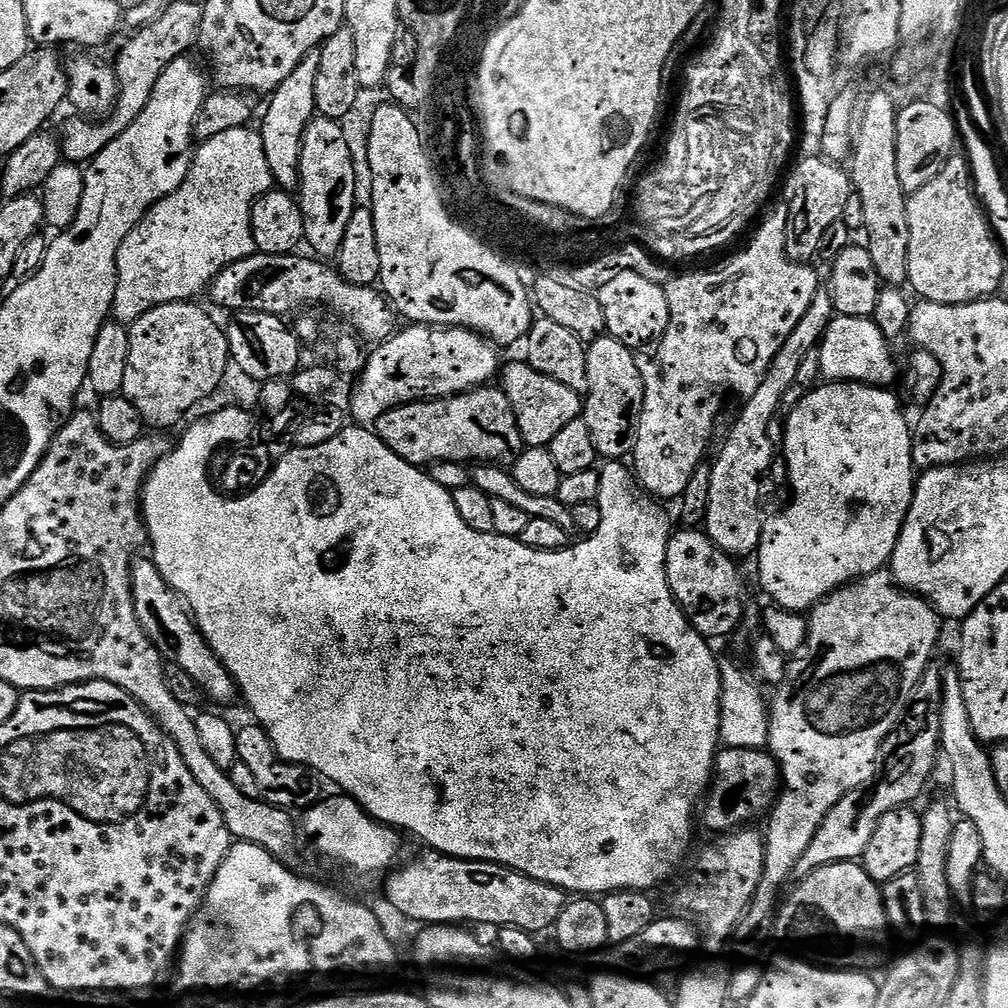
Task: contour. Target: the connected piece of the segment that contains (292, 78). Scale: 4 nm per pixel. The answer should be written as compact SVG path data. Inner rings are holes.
M319 51L306 54L294 74L286 77L286 82L270 93L272 100L264 112L264 121L258 124L262 138L262 150L266 150L266 163L270 165L273 185L280 190L296 190L300 187L300 159L302 158L302 138L306 126L317 115L314 102L314 86L318 83Z

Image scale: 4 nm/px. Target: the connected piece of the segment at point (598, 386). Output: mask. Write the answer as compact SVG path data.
M601 334L587 345L588 391L582 404L582 418L590 426L597 457L620 462L631 457L638 442L638 426L644 405L644 383L638 370L636 352L613 336Z

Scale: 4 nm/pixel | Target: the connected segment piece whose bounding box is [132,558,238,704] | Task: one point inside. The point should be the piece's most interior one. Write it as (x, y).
(170, 626)

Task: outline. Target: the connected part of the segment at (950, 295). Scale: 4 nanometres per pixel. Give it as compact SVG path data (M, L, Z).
M952 155L934 179L908 196L908 284L929 305L969 304L995 297L1004 276L1004 252L993 229L988 229L990 220L974 191L969 161L961 156Z

